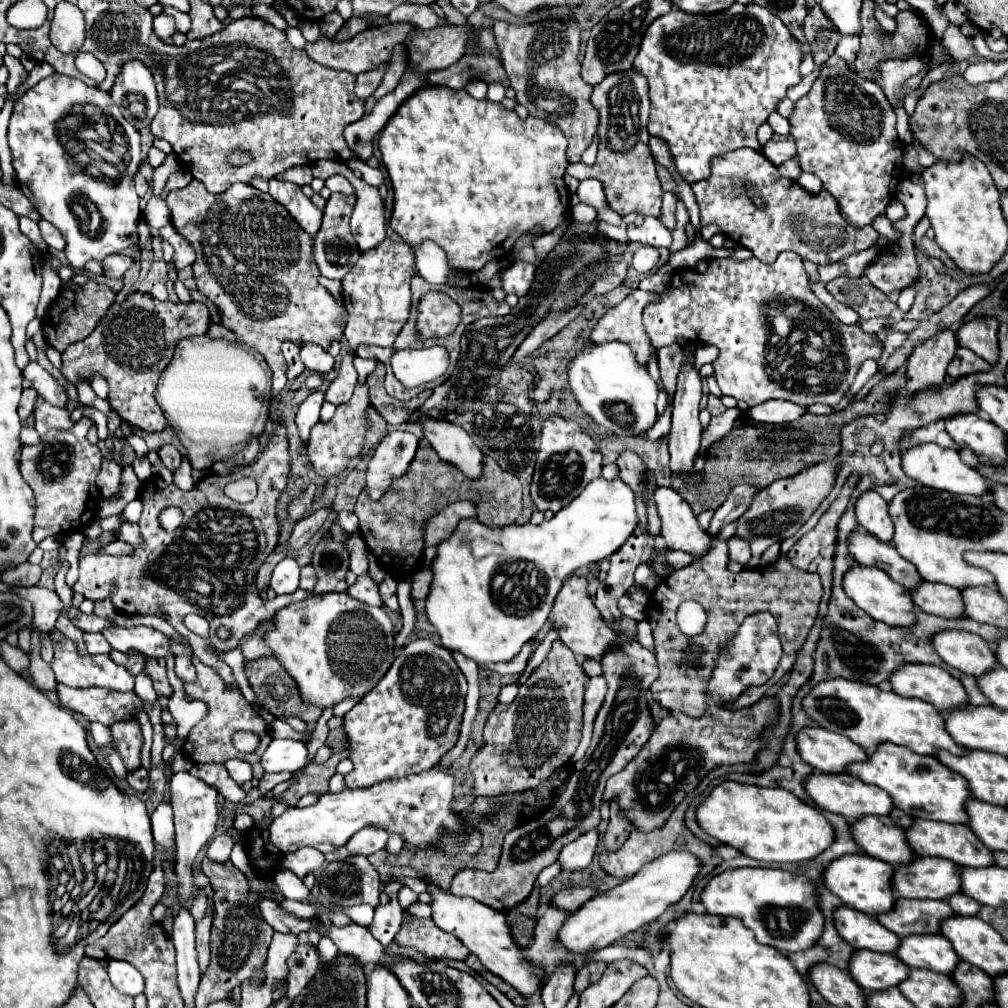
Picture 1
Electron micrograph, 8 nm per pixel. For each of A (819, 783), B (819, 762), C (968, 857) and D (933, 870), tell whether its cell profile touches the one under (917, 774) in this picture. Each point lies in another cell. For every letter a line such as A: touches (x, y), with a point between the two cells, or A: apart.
A: touches (874, 785)
B: touches (857, 762)
C: touches (941, 821)
D: apart

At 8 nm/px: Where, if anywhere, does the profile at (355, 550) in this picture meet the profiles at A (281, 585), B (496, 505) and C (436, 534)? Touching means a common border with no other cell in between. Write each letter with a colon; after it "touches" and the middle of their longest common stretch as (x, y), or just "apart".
A: apart
B: touches (364, 542)
C: apart

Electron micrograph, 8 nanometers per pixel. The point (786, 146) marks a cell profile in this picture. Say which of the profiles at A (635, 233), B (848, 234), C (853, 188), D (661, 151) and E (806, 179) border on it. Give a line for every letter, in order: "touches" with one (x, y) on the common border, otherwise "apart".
A: apart
B: touches (769, 159)
C: touches (795, 144)
D: apart
E: apart

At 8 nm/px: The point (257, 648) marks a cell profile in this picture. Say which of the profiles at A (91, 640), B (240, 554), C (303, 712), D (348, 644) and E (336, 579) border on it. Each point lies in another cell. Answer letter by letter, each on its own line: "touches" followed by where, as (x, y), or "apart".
A: apart
B: touches (259, 624)
C: touches (259, 659)
D: touches (266, 642)
E: apart

